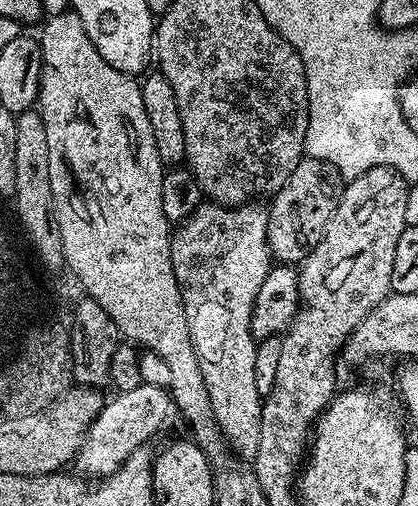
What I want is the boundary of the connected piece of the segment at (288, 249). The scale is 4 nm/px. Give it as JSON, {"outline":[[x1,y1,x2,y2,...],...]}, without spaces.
{"outline":[[304,156,292,168,292,176,288,176,285,184,278,189,269,203,270,212,270,252,275,259,282,262,305,262,308,255,314,251,316,244,324,236,327,224,338,207,338,200,342,197,344,179,332,164,324,160,316,160]]}

